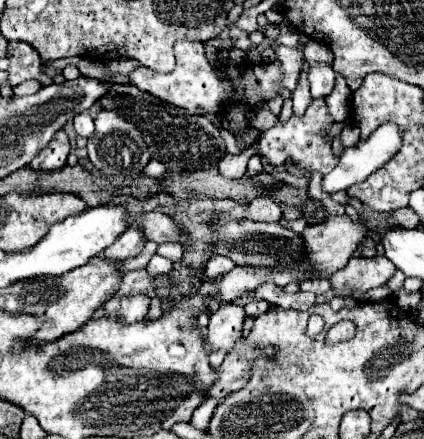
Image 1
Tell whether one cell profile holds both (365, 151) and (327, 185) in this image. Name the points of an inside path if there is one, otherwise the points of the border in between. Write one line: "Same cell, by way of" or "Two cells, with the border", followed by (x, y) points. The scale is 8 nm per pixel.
Same cell, by way of (342, 178)

